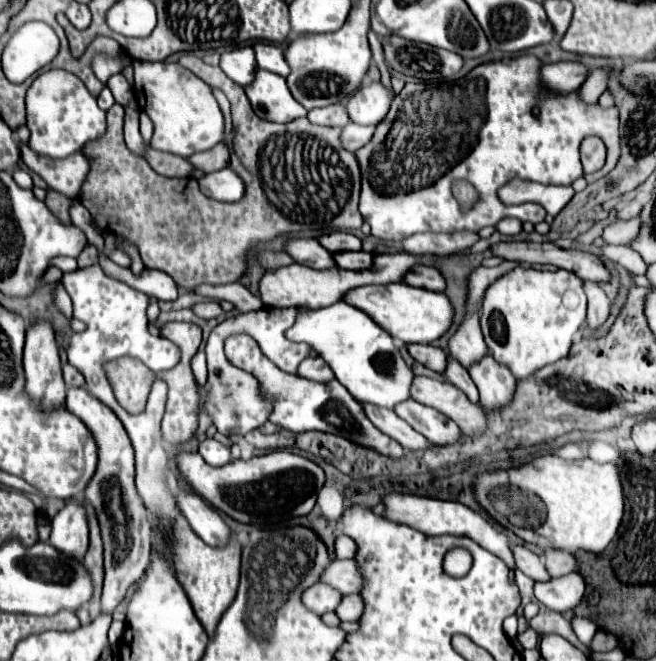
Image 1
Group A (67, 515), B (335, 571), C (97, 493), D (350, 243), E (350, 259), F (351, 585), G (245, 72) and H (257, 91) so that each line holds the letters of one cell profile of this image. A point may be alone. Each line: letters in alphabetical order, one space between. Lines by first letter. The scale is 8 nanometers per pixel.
A
B F
C
D
E
G
H

